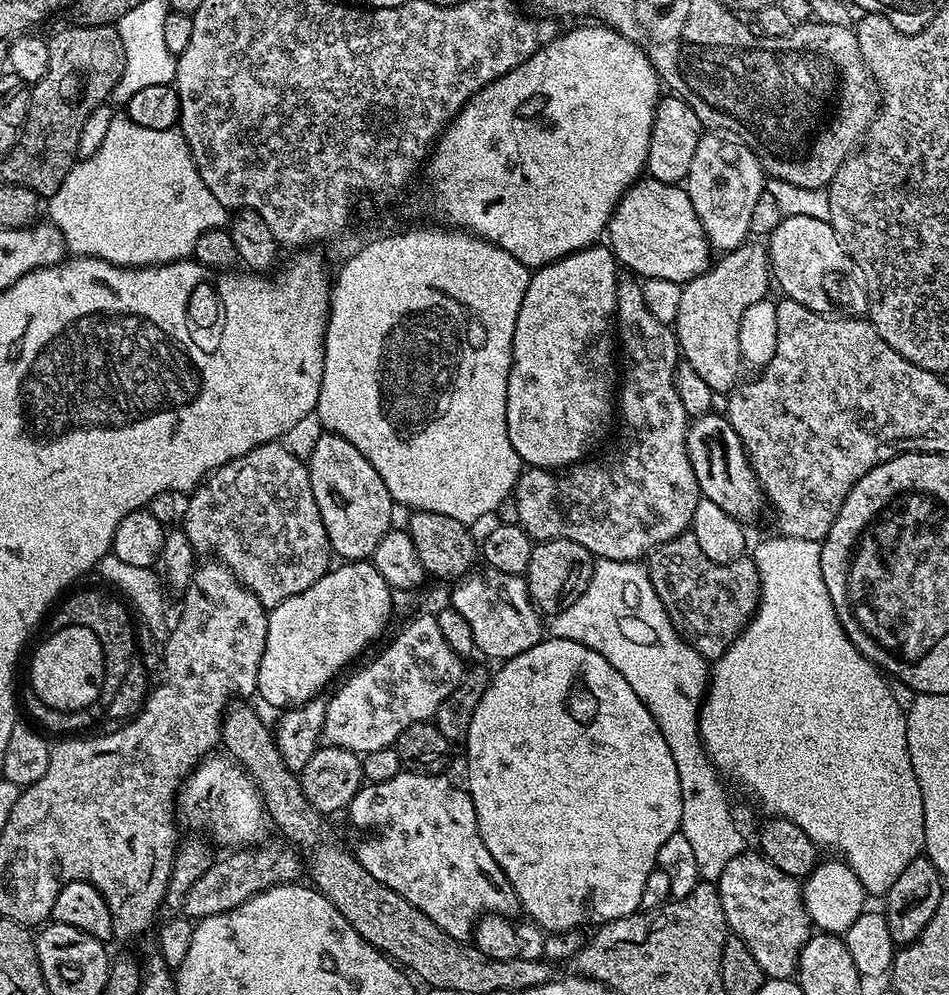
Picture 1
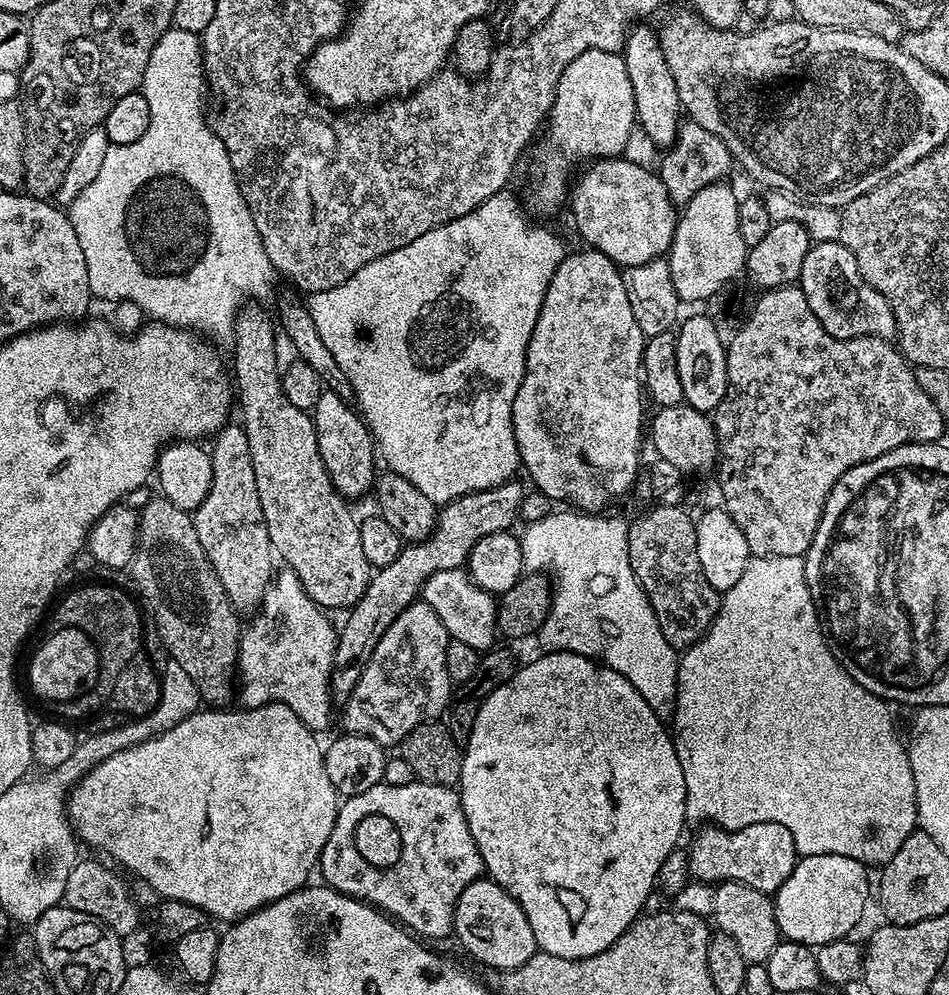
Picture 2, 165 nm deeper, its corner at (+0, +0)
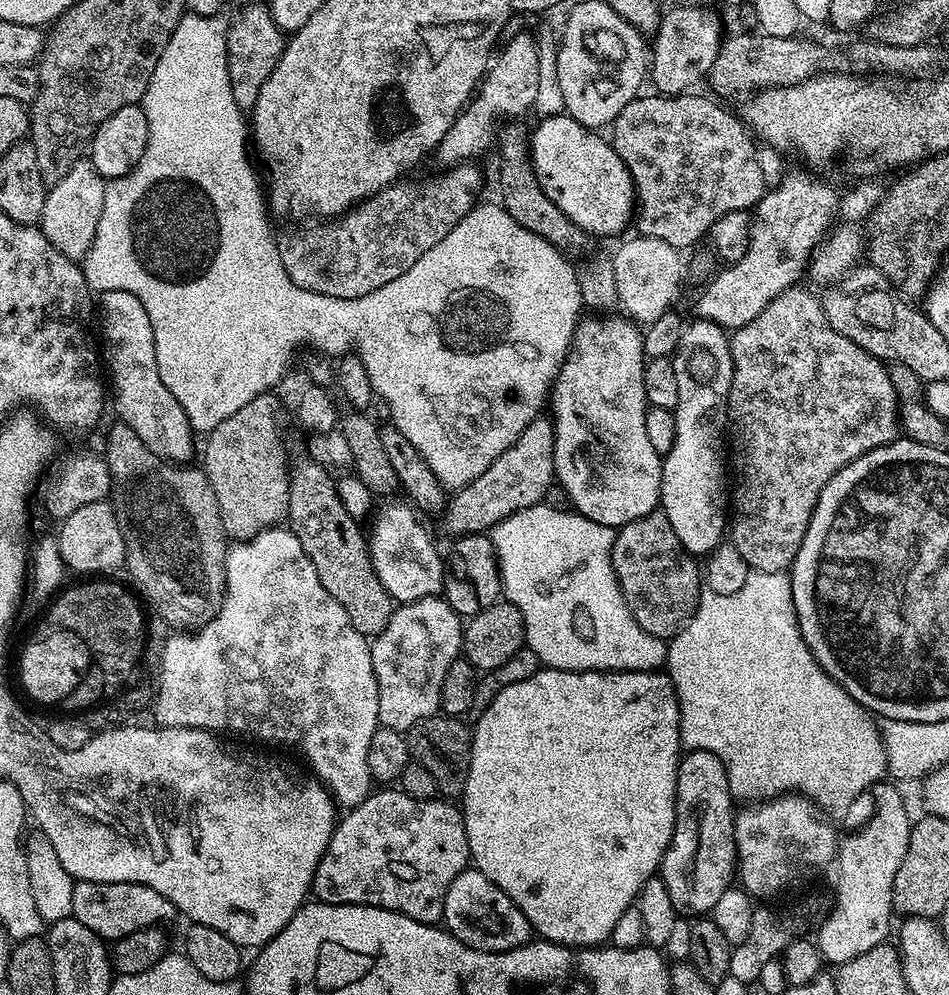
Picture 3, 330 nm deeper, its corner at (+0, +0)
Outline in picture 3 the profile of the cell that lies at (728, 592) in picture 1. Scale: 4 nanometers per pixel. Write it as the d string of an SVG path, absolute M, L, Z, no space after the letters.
M657 510L623 524L616 532L612 547L612 565L618 586L626 598L626 606L634 614L634 622L665 642L679 634L700 601L702 568L678 542L678 534L670 526L663 510Z

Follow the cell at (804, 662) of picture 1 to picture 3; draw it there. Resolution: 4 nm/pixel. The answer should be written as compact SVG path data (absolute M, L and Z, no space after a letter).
M749 571L746 582L738 590L738 594L714 594L707 590L701 591L700 601L688 620L688 625L667 641L667 646L666 671L672 680L680 707L680 743L688 750L706 750L722 762L728 790L737 801L759 802L770 800L774 796L799 794L811 800L821 813L844 812L863 792L865 795L875 784L885 779L888 772L888 759L877 721L873 713L863 708L854 698L850 698L850 694L846 694L844 687L834 682L834 678L830 678L830 674L826 674L826 670L818 666L814 654L810 654L798 626L792 597L792 577L788 572Z

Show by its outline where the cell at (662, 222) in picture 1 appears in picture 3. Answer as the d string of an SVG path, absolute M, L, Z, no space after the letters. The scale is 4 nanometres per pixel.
M567 114L546 116L539 123L530 132L531 157L534 174L537 175L547 198L589 237L616 236L627 224L629 227L634 220L636 187L632 184L622 158L618 158L611 143L605 137L603 140L599 131L582 126L573 116Z

